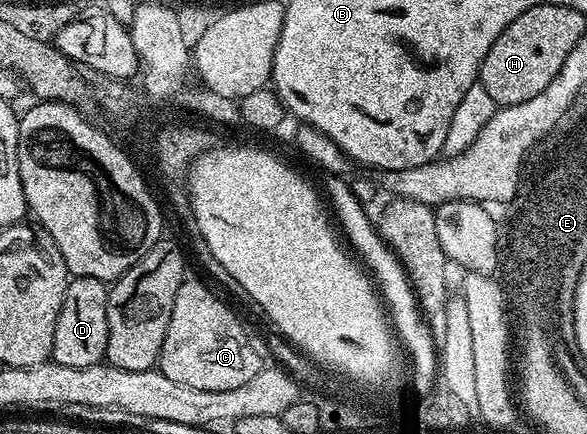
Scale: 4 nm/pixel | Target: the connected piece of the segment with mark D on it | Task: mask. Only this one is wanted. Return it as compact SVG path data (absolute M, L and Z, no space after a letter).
M78 276L68 281L66 298L54 326L54 342L51 359L62 366L94 366L105 359L104 351L108 345L108 305L109 285L98 278Z

